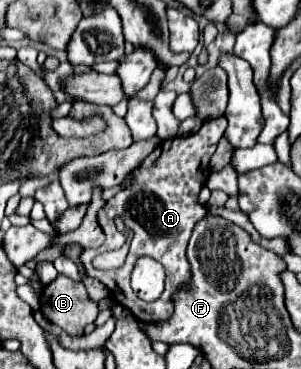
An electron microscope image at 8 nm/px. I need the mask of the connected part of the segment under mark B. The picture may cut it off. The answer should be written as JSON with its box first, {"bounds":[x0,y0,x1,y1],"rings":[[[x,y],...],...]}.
{"bounds":[39,275,99,337],"rings":[[[57,275],[55,281],[45,285],[39,301],[45,319],[61,327],[69,337],[81,337],[85,325],[99,315],[97,303],[89,299],[83,283],[67,275]]]}

